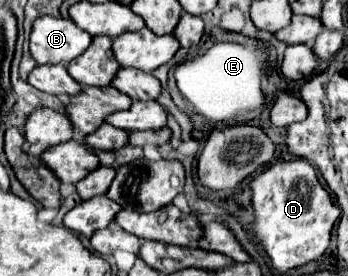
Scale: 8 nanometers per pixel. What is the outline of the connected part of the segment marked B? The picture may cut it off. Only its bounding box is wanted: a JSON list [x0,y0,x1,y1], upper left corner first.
[30,16,92,64]

